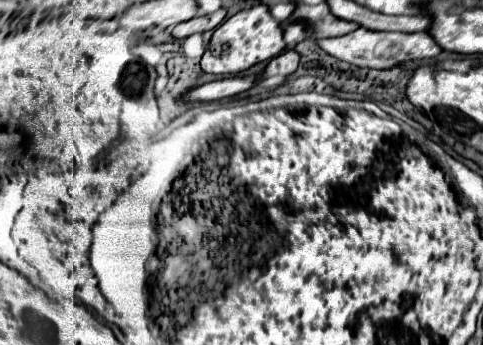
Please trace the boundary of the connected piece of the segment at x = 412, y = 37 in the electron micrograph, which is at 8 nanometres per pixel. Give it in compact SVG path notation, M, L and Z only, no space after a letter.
M357 28L355 32L349 32L345 36L319 40L319 46L327 54L331 54L331 56L335 56L339 60L345 60L345 62L355 64L355 66L379 68L379 70L399 66L401 62L407 62L407 60L435 58L437 54L443 52L443 48L439 48L439 44L433 40L433 36L429 32L405 34L405 32L377 32L377 30L367 30L367 28Z

